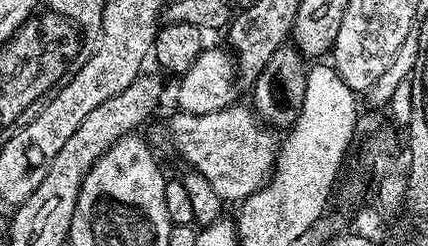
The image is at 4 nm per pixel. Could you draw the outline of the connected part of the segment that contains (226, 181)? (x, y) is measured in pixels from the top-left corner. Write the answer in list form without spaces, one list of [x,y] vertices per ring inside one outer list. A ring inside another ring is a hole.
[[[232,104],[224,110],[208,114],[185,114],[175,112],[171,118],[171,138],[175,141],[175,150],[188,163],[190,169],[201,172],[209,184],[213,184],[213,192],[228,203],[242,203],[253,192],[257,192],[271,179],[271,171],[275,169],[275,158],[279,155],[281,145],[276,131],[263,121],[260,121],[254,109]]]

